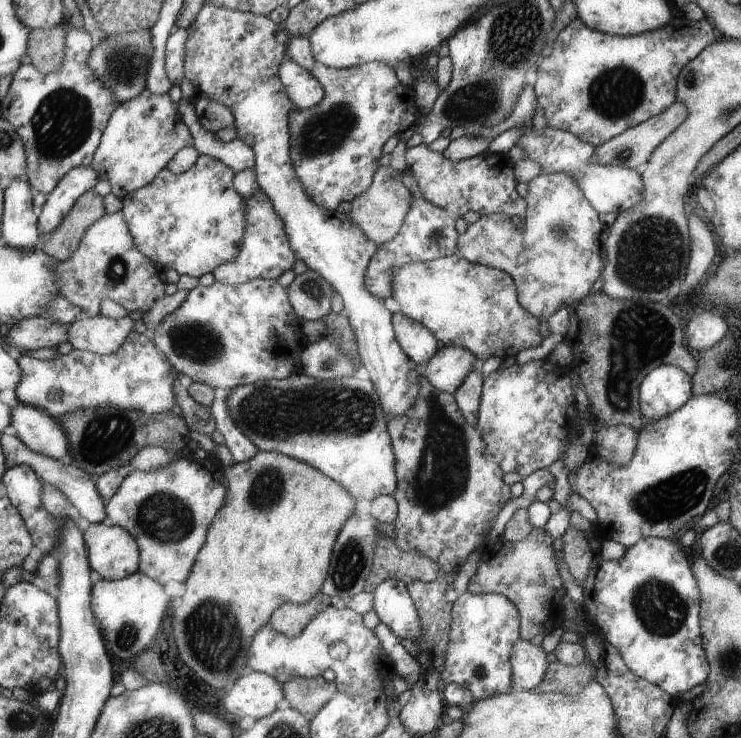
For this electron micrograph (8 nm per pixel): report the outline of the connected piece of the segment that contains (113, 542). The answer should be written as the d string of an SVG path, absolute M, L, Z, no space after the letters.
M108 522L92 523L85 531L84 538L88 545L88 558L93 569L104 579L123 579L138 570L139 543L124 527Z

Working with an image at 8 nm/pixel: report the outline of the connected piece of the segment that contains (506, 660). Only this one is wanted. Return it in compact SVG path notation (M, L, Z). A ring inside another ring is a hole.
M469 590L455 602L452 618L444 668L439 676L441 684L456 683L468 687L478 701L512 692L512 652L522 640L521 614L515 603L498 593L476 594Z

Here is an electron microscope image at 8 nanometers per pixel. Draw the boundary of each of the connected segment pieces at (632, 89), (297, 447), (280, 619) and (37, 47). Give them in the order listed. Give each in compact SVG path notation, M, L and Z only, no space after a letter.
M583 19L571 20L554 37L550 52L538 62L537 81L532 93L544 110L548 127L571 132L585 143L599 147L626 129L658 116L677 100L679 74L699 56L714 38L712 22L670 22L658 30L634 36L620 36L592 30Z
M296 372L285 379L268 379L231 390L226 406L236 426L260 451L272 451L299 459L323 471L335 479L355 498L374 500L376 497L393 495L398 488L398 475L392 438L388 430L388 418L383 413L375 385L356 376L321 381Z
M323 592L303 605L284 602L273 613L269 627L279 631L281 635L288 635L288 638L296 638L300 636L308 622L328 604L330 604L330 597Z
M63 23L51 29L31 29L29 49L22 64L30 63L46 74L60 70L65 60L68 31Z

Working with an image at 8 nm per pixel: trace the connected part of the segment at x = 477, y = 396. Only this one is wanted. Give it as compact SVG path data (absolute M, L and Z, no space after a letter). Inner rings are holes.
M472 369L462 388L456 390L455 401L458 403L464 418L472 425L478 422L479 406L483 396L483 377L476 369Z

